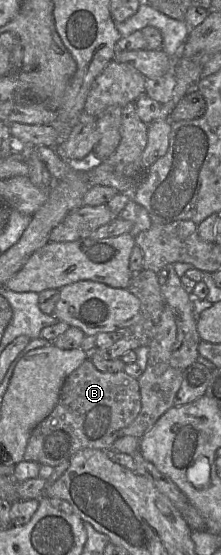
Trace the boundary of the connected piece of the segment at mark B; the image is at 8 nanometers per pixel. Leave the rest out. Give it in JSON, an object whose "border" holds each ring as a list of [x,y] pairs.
{"border":[[[87,359],[67,376],[56,406],[32,430],[24,453],[24,460],[56,467],[64,462],[69,462],[73,455],[83,449],[110,451],[113,443],[119,438],[120,431],[136,419],[140,410],[141,394],[137,379],[124,371],[101,372],[92,364],[90,359]]]}

